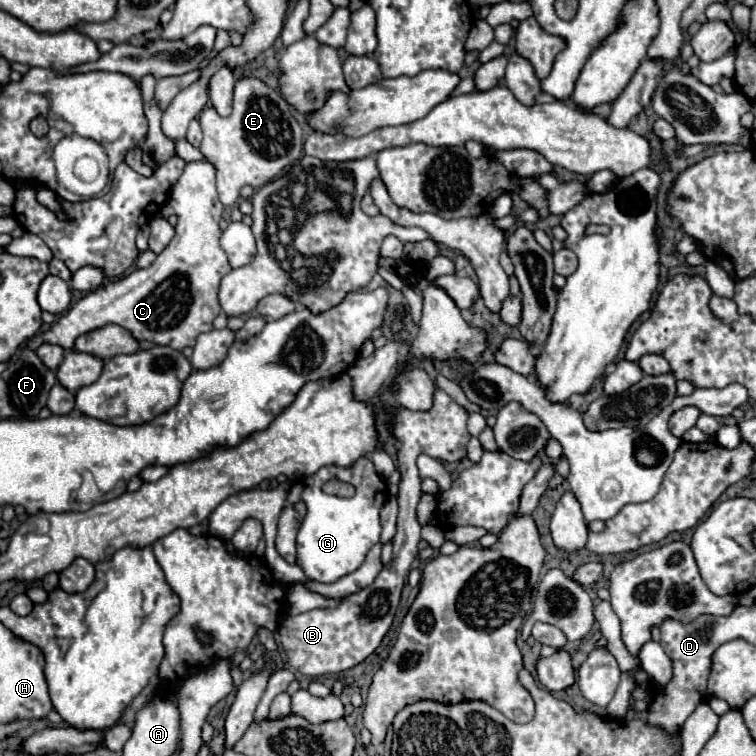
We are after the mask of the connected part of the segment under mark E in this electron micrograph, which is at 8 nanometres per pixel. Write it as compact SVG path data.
M249 76L249 78L239 78L235 82L235 98L233 98L231 116L223 118L213 108L207 106L201 112L199 122L203 130L203 140L201 140L199 150L217 168L217 192L219 192L219 200L225 206L235 206L239 202L239 190L243 186L249 184L253 188L261 188L263 184L275 180L283 172L285 166L297 164L303 154L303 130L293 114L293 108L285 102L285 98L277 90L269 88L261 78Z

